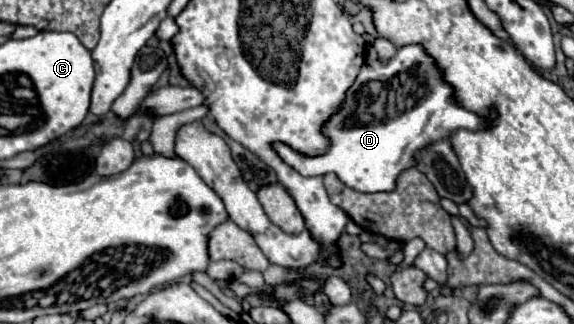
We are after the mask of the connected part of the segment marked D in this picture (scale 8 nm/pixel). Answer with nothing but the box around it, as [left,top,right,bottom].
[271,45,499,193]

